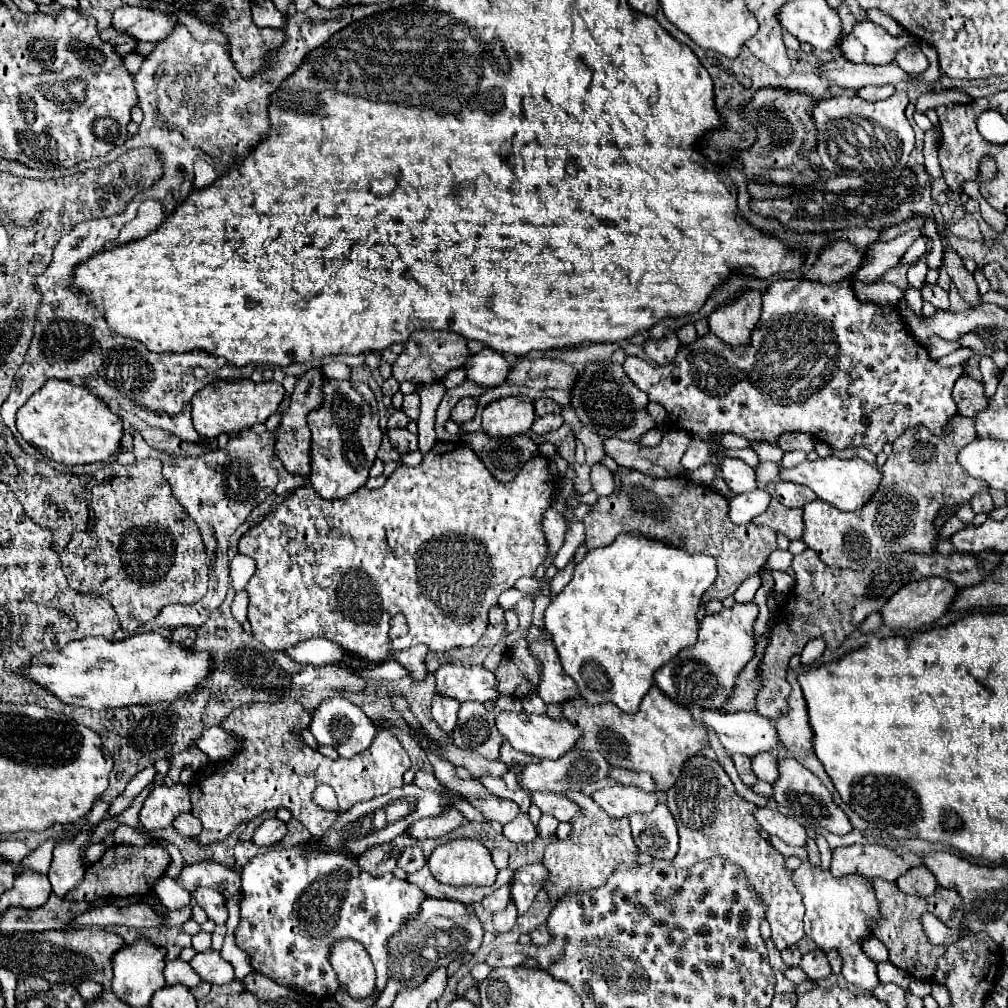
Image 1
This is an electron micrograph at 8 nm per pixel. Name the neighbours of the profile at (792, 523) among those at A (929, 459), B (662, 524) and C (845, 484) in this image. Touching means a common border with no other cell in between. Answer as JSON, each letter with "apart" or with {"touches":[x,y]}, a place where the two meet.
{"A":{"touches":[804,523]},"B":{"touches":[765,525]},"C":"apart"}

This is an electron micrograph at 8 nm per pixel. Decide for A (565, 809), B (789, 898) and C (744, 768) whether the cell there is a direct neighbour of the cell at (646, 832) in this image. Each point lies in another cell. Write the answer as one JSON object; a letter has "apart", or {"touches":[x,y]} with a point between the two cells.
{"A":"apart","B":{"touches":[676,828]},"C":"apart"}

